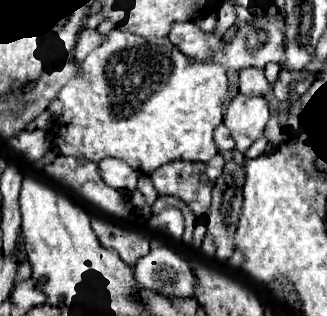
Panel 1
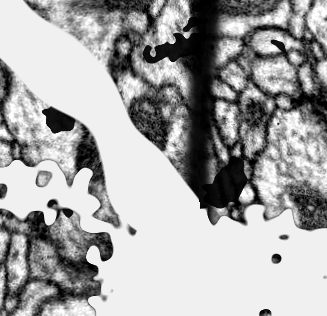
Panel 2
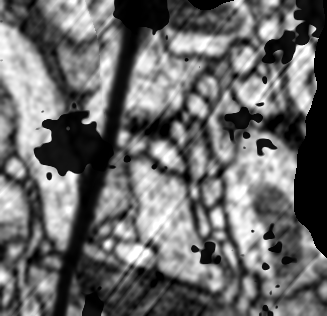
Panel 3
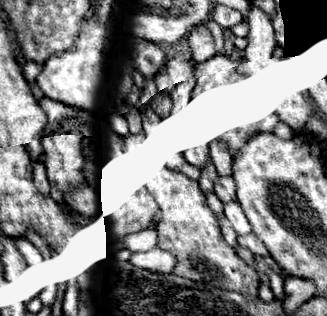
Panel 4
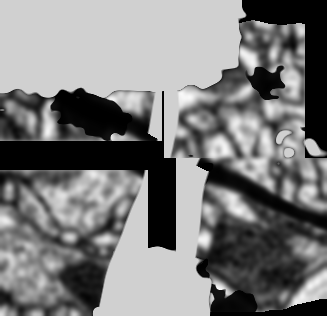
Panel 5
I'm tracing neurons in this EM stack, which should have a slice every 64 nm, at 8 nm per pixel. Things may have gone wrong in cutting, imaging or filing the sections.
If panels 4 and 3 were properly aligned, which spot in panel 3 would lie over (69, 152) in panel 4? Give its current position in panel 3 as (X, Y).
(67, 195)

